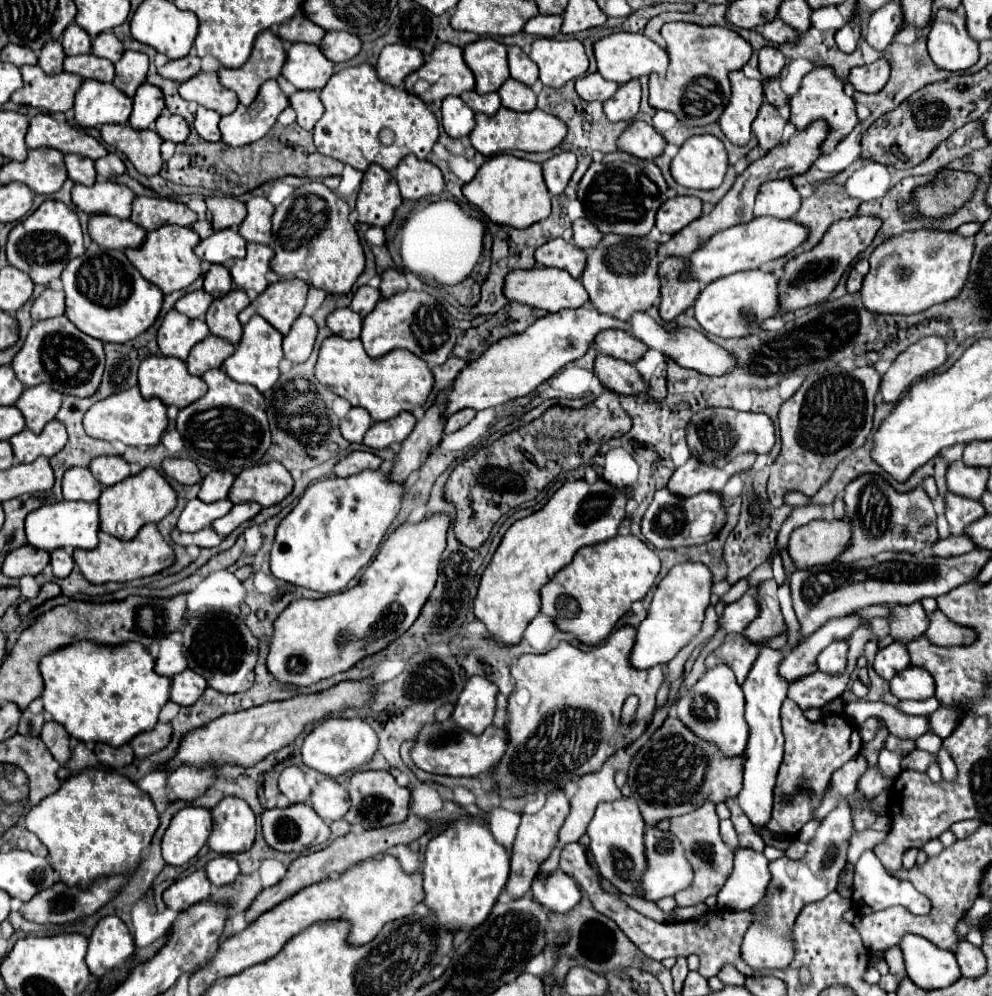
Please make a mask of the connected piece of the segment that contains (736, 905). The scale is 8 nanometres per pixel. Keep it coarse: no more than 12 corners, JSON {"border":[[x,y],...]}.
{"border":[[735,848],[717,894],[721,910],[749,910],[769,884],[767,858]]}

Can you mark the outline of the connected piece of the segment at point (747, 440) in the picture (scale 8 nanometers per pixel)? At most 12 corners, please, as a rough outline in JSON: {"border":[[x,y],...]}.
{"border":[[723,406],[693,414],[685,440],[701,464],[769,454],[769,416]]}

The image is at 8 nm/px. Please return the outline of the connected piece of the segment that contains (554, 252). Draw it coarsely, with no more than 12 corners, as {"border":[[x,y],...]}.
{"border":[[563,238],[537,248],[539,266],[583,274],[587,254]]}

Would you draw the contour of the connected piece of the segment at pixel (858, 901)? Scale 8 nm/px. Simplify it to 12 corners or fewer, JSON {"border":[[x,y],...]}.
{"border":[[873,850],[855,864],[853,908],[871,914],[905,906],[927,914],[909,880],[885,872]]}

